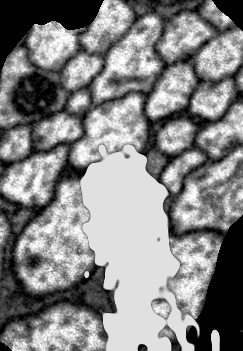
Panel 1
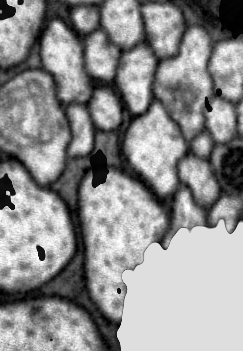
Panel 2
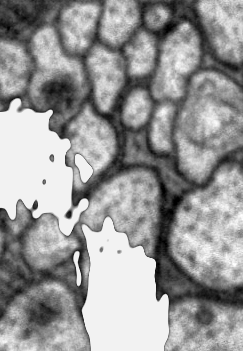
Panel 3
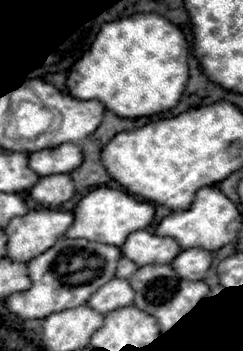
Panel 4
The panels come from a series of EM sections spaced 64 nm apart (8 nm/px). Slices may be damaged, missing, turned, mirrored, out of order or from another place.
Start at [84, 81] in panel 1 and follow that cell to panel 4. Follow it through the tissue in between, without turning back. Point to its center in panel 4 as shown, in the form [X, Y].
[115, 293]

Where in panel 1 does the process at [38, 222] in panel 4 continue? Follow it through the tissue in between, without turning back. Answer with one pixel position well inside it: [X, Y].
[170, 96]

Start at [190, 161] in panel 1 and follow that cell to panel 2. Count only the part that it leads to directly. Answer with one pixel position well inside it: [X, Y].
[82, 130]

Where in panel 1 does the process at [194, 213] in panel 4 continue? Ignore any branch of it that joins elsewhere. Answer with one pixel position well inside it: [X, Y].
[30, 183]

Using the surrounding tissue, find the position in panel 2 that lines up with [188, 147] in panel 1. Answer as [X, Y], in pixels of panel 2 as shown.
[88, 111]

